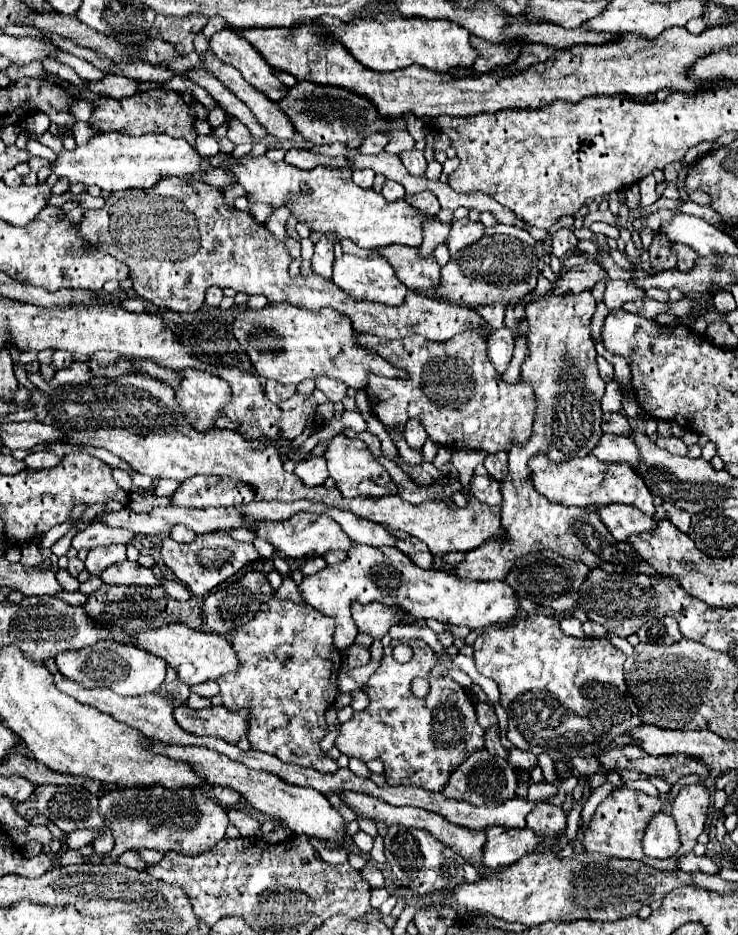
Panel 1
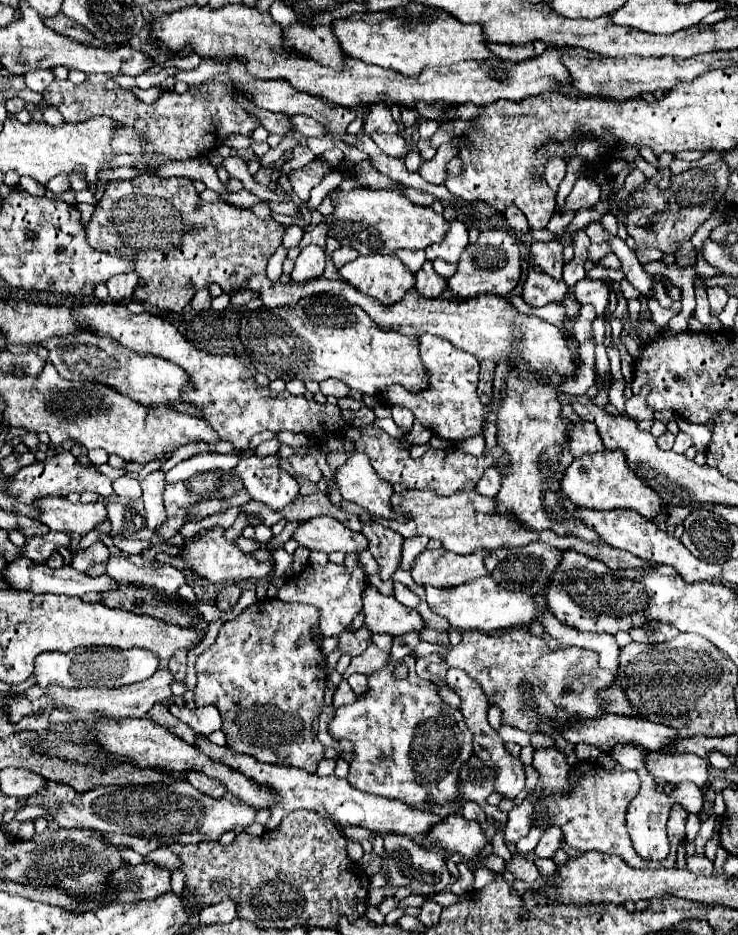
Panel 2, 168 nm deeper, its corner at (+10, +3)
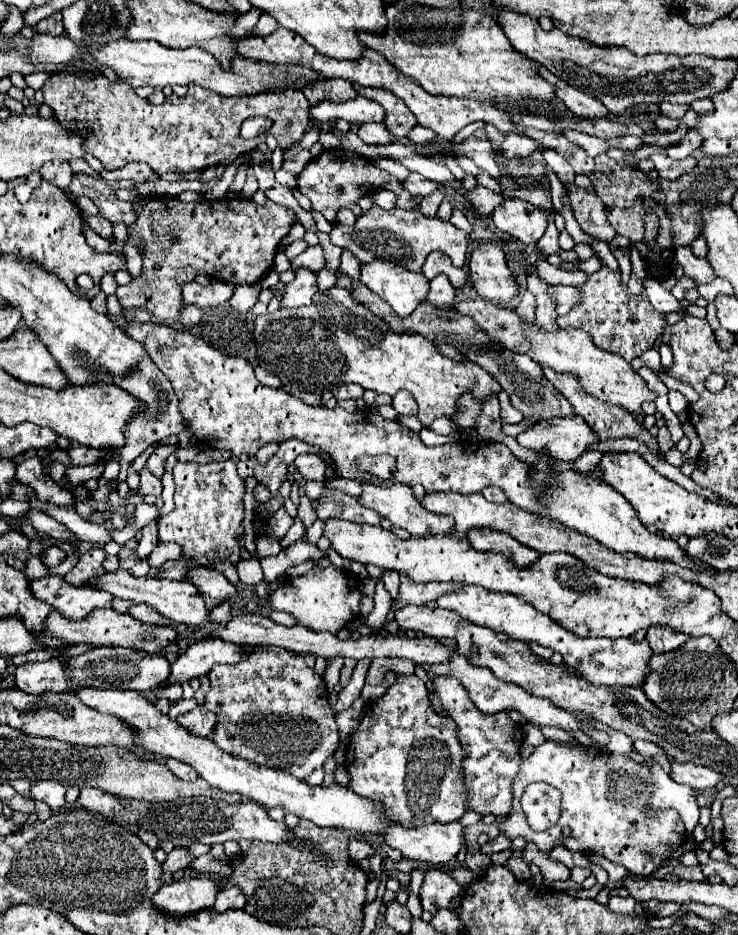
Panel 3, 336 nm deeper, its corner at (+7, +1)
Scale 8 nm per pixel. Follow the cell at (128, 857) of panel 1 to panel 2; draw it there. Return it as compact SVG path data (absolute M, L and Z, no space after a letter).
M163 847L147 853L145 855L145 863L157 863L159 867L167 867L167 869L177 869L179 867L177 857L169 849L163 849Z

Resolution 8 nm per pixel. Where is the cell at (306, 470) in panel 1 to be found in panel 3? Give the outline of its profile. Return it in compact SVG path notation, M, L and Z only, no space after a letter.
M304 453L300 457L294 459L296 469L302 473L304 479L312 479L312 481L324 481L324 473L326 473L326 463L312 453Z

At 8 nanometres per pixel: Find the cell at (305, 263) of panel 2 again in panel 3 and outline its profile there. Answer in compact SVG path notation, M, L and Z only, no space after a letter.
M300 269L296 273L296 279L284 287L280 305L282 307L310 305L314 295L316 295L316 273L312 273L308 269Z

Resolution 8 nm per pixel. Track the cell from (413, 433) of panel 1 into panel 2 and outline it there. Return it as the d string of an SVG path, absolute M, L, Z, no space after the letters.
M393 407L391 411L393 411L393 421L397 423L397 427L401 427L405 433L409 433L413 427L413 421L415 421L413 413L405 411L405 407Z

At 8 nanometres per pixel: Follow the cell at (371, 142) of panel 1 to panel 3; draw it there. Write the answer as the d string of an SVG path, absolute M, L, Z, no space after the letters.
M354 83L354 89L358 95L362 97L368 97L376 103L380 103L386 111L386 127L392 135L396 137L408 137L408 133L416 127L416 117L414 113L406 107L406 103L396 97L392 91L386 91L386 89L376 89L376 87L362 87L358 83Z

